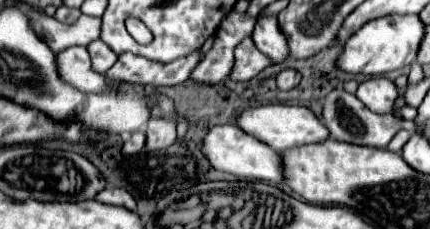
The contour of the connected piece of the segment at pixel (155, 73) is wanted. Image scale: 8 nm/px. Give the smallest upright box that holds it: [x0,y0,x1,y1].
[105,53,203,87]

